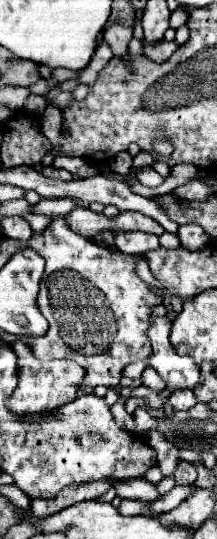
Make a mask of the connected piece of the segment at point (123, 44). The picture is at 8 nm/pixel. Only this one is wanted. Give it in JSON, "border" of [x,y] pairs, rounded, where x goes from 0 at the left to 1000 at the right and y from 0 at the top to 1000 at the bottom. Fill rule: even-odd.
{"border":[[[521,46],[521,50],[493,50],[493,54],[484,54],[475,76],[512,87],[521,102],[567,106],[567,102],[585,102],[585,80],[594,80],[594,72],[604,72],[604,61],[613,61],[604,50]]]}

